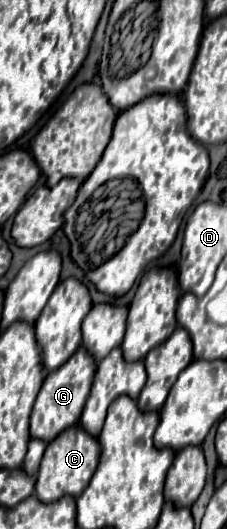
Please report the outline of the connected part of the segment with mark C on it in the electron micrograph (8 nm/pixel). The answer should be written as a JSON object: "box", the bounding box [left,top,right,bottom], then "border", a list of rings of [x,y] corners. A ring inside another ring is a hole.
{"box":[36,423,100,503],"border":[[[78,423],[72,425],[70,429],[64,429],[54,441],[46,445],[40,471],[36,477],[36,497],[44,503],[56,501],[64,495],[78,497],[82,489],[88,485],[90,477],[94,475],[98,467],[98,459],[100,459],[100,443],[96,437],[86,433]]]}

